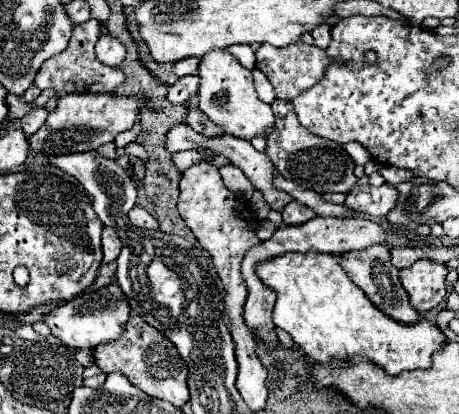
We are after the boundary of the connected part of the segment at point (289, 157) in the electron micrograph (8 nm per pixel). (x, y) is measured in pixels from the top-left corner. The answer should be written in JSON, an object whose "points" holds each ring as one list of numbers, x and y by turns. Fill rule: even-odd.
{"points":[[274,99,272,109,274,109,276,123,274,123,274,131,268,137,264,153,276,165,278,173,284,179,298,181,298,185,306,185,308,189,314,189,318,193,350,193,358,179,352,173,354,161,350,161,350,155,344,153,342,145,316,137,308,129,304,129,300,125,300,121,296,119,296,113,294,113,290,101],[322,151,326,151,326,153,322,153]]}

